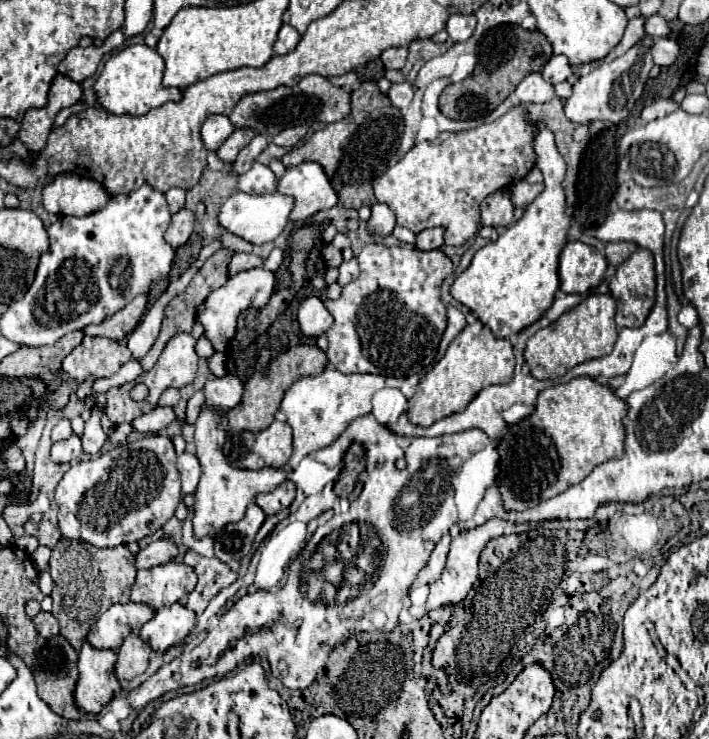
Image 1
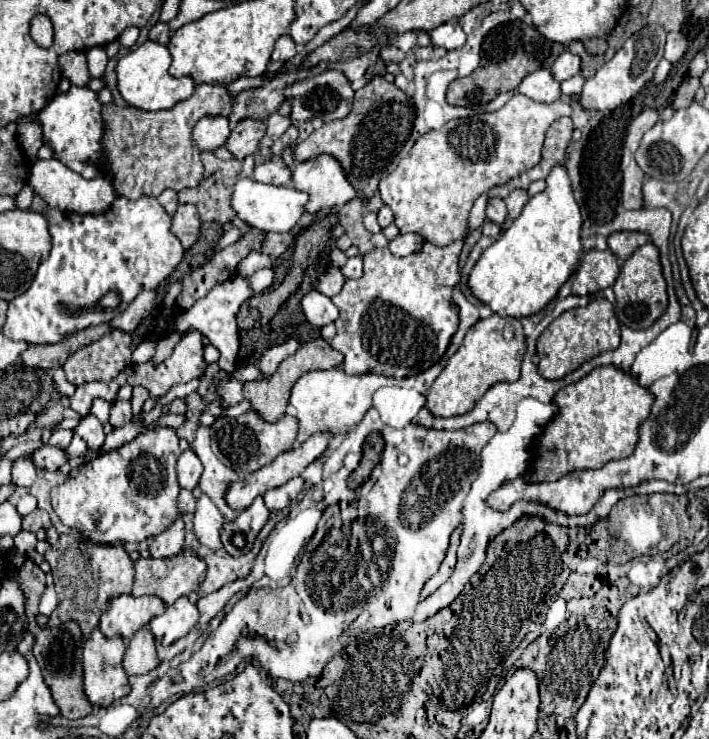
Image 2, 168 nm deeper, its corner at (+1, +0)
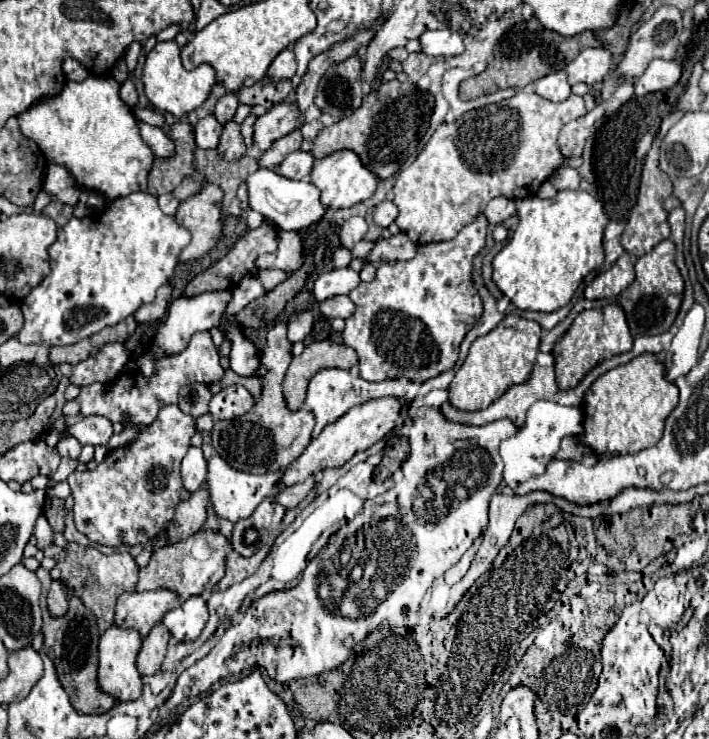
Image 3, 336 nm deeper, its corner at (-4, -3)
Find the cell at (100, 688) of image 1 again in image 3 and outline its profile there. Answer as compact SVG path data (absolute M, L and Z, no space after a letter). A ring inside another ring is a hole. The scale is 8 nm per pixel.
M112 625L100 637L98 683L100 683L100 689L110 693L116 701L132 701L132 699L138 699L142 693L142 677L136 669L136 655L140 647L142 647L142 635L136 629L122 629L118 625Z

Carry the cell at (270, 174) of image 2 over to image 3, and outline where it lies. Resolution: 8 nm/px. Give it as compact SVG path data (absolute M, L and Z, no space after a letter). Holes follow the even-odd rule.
M294 151L274 171L288 179L308 179L312 171L312 163L314 163L314 155L310 151Z

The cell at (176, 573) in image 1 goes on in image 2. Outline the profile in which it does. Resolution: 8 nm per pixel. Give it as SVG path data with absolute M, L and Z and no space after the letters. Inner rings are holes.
M181 552L173 558L139 558L135 562L133 596L157 596L165 604L173 604L179 596L189 596L205 578L205 562L191 552Z

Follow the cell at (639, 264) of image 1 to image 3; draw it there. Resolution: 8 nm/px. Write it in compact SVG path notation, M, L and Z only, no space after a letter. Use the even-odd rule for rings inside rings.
M670 239L658 243L650 253L636 261L634 283L620 293L620 305L628 317L628 325L634 337L660 335L674 323L684 297L684 279L676 267L676 249Z

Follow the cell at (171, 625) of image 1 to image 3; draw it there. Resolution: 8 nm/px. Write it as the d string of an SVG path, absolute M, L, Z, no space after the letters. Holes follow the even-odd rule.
M190 597L180 607L168 611L162 623L170 629L176 641L194 641L208 621L206 601L202 597Z

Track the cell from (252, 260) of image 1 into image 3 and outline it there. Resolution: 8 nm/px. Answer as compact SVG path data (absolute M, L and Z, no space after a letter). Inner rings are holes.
M282 231L278 237L278 249L274 253L264 253L258 257L256 265L260 269L282 269L286 273L296 271L302 265L302 237L298 231Z

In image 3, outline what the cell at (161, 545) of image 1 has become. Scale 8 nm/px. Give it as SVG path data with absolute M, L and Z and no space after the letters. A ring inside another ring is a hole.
M206 485L192 493L188 501L180 501L174 519L168 523L168 543L178 543L202 527L202 519L206 519L206 511L210 505L210 493Z

